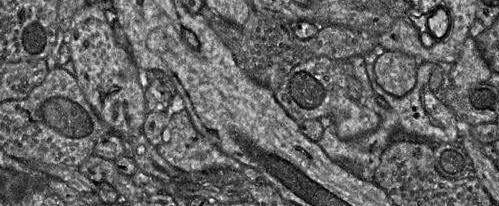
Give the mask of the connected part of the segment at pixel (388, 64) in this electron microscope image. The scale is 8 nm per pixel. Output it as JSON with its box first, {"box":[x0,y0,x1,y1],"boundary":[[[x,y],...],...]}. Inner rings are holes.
{"box":[375,49,419,97],"boundary":[[[379,49],[375,80],[387,93],[403,97],[416,85],[418,65],[419,61],[407,54]]]}

